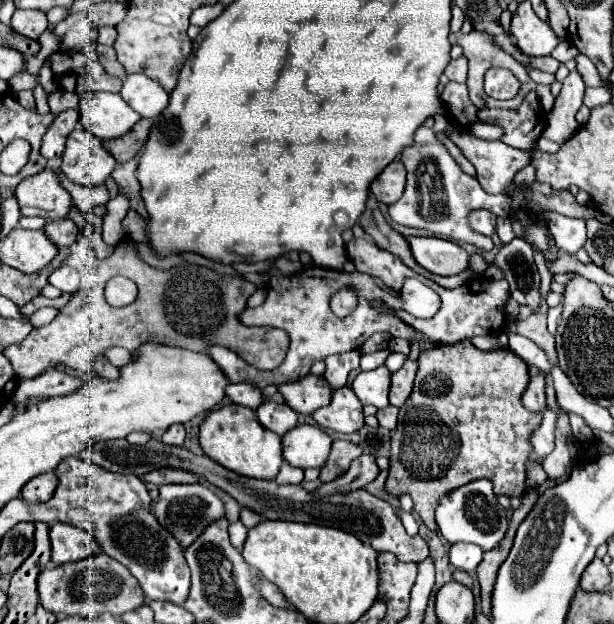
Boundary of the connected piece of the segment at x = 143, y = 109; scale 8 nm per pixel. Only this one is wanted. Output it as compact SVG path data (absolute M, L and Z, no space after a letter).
M130 74L120 94L142 118L156 120L168 106L168 92L144 74Z

